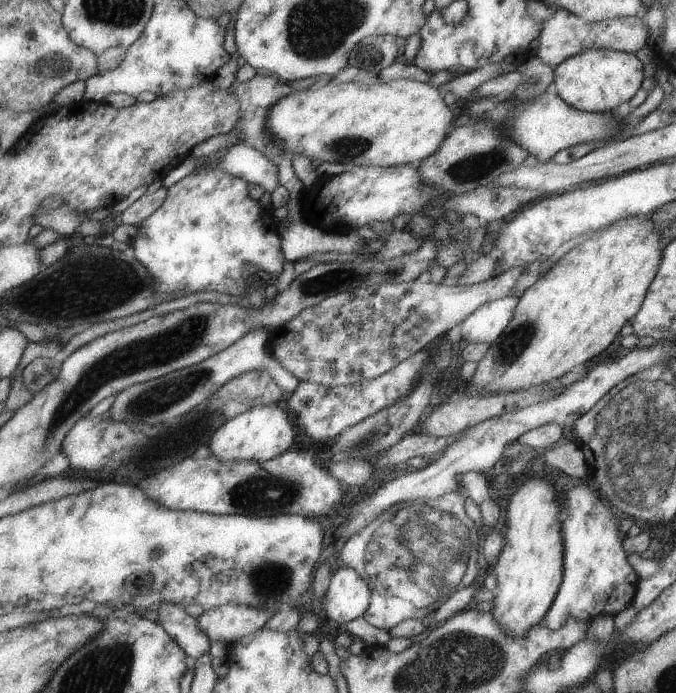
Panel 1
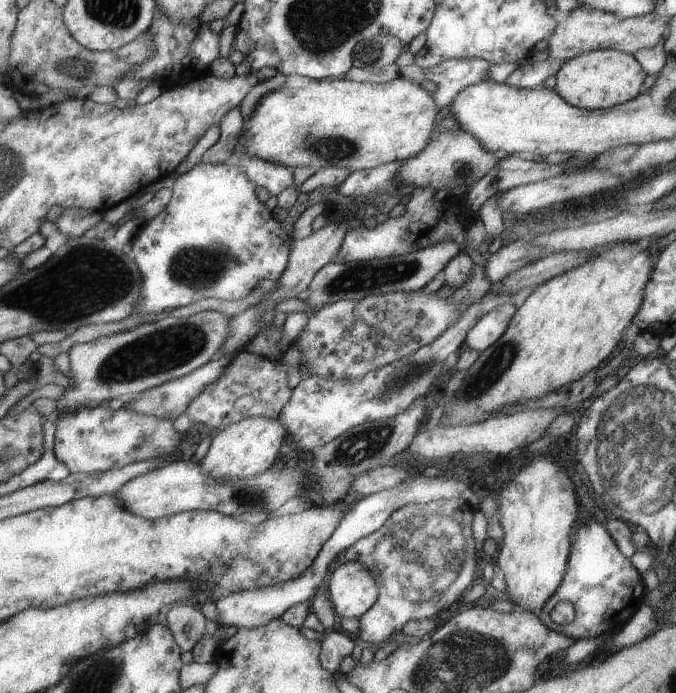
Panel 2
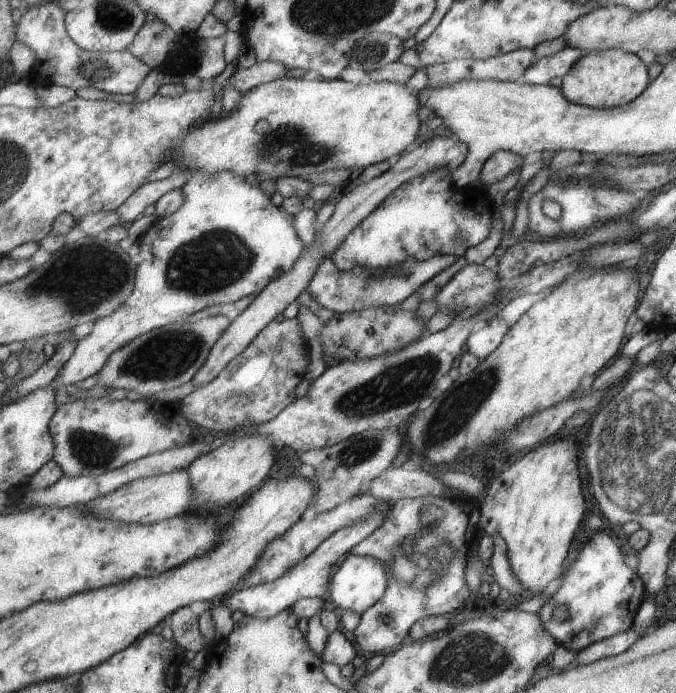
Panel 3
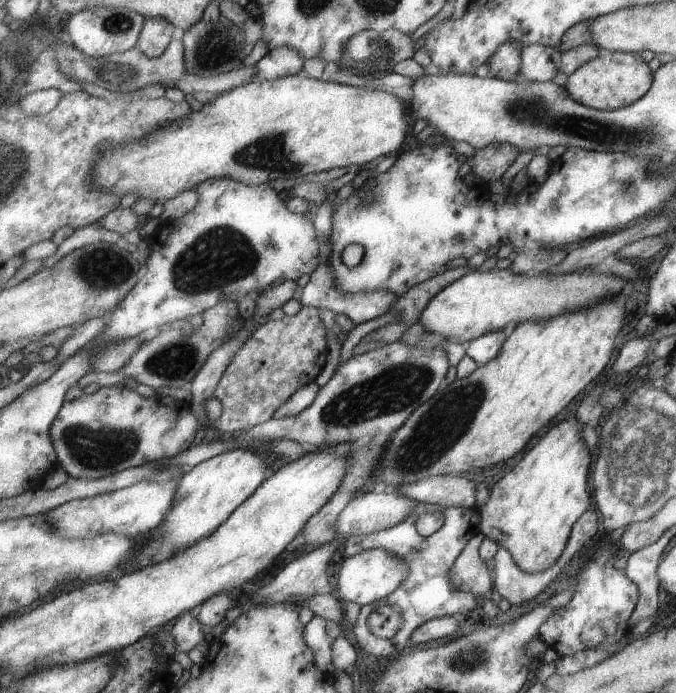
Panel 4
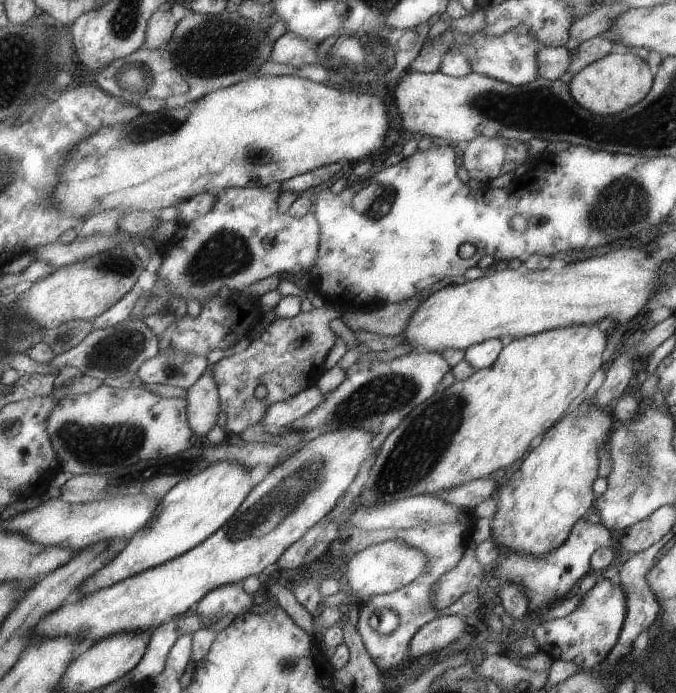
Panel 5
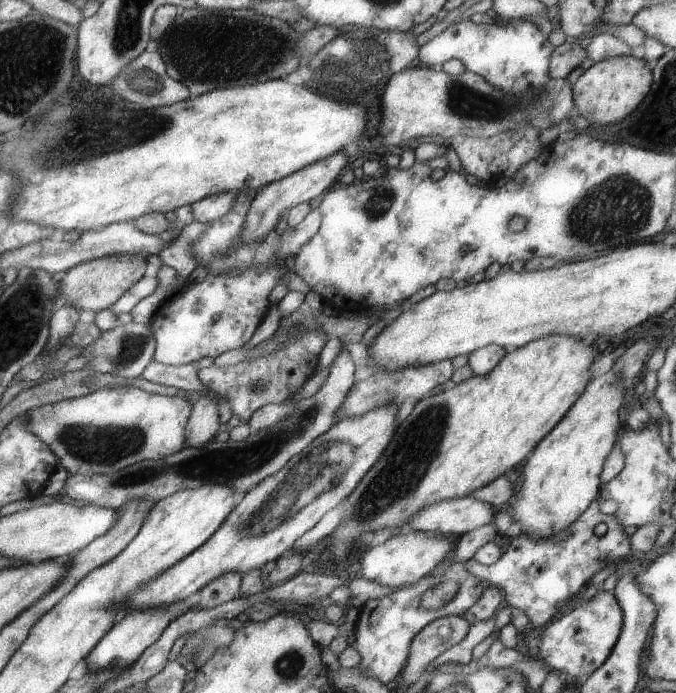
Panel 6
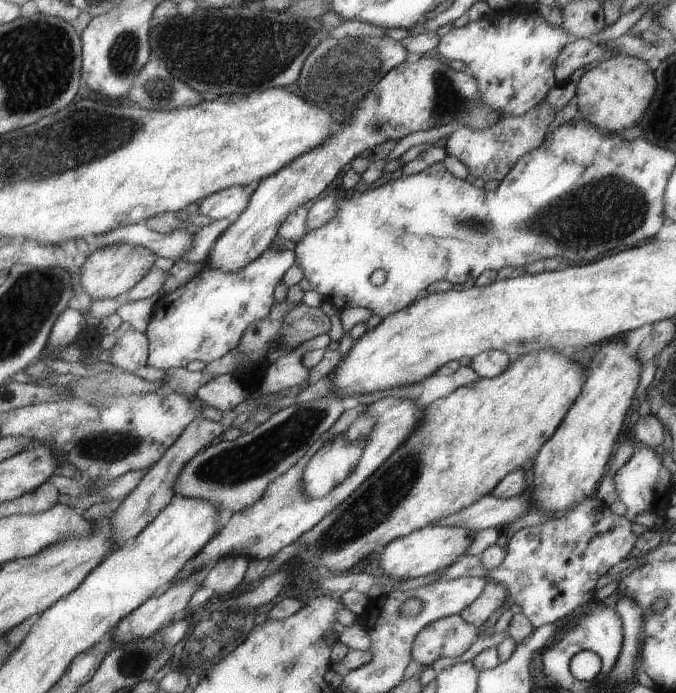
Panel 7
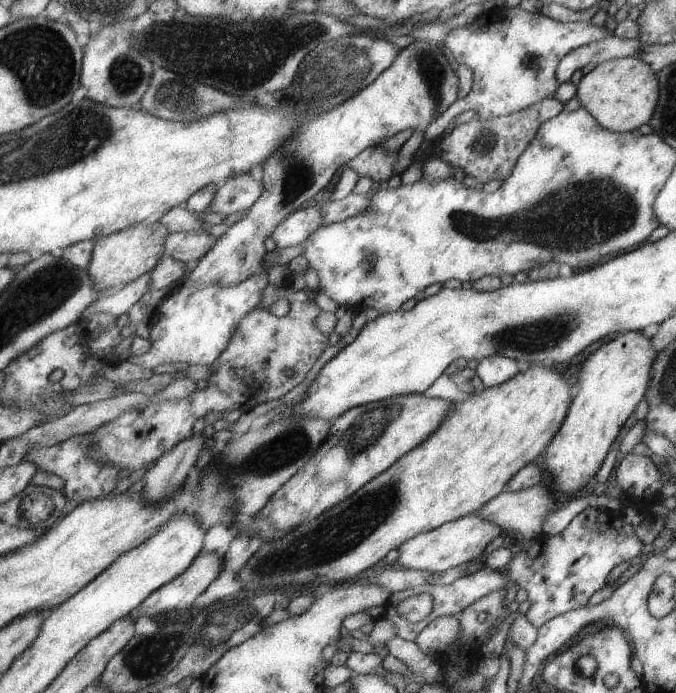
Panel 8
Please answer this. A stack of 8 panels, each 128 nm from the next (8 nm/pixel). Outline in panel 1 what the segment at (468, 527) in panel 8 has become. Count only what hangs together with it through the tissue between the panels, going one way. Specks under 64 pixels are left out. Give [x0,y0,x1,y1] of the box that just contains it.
[321,568,369,624]

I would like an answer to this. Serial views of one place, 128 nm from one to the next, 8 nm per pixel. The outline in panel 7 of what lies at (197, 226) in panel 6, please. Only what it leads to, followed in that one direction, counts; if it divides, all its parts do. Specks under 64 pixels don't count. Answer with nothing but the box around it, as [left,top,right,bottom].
[181,53,500,272]

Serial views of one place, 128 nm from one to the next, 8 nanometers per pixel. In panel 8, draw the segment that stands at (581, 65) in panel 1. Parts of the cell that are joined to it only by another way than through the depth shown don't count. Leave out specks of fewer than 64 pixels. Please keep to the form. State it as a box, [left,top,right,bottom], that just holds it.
[576,57,659,132]

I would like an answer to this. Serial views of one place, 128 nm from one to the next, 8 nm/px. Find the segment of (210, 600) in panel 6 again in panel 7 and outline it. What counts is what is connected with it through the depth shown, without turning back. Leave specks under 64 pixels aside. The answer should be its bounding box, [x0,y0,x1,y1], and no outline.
[201,556,249,598]

